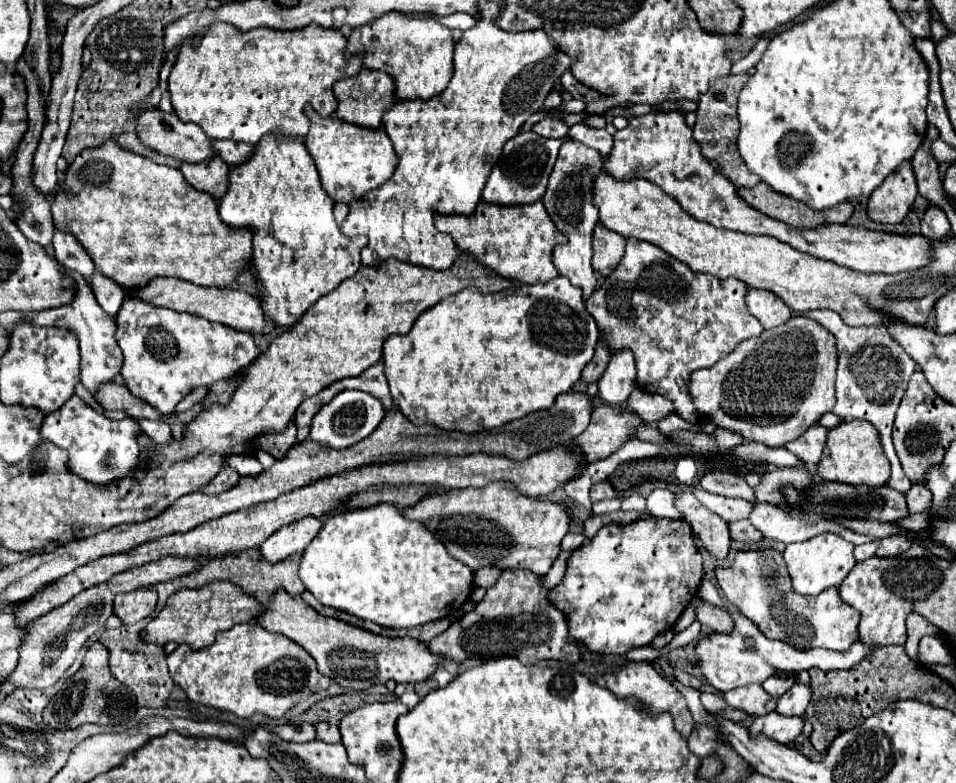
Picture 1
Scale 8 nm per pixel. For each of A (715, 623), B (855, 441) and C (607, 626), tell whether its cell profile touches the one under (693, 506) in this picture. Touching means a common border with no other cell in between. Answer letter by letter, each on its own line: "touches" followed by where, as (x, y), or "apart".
A: apart
B: apart
C: touches (691, 530)

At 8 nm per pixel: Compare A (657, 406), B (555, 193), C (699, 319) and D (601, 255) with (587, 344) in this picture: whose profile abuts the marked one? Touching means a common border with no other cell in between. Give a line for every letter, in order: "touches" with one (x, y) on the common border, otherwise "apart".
A: apart
B: touches (574, 285)
C: touches (593, 319)
D: apart

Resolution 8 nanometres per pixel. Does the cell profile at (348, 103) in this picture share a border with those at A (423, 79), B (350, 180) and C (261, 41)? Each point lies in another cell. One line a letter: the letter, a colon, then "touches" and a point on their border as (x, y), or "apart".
A: touches (386, 74)
B: touches (356, 123)
C: touches (333, 90)

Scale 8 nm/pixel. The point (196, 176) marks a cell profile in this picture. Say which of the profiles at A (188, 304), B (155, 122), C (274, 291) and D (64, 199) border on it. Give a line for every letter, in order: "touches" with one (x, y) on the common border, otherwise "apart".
A: apart
B: touches (200, 162)
C: touches (227, 186)
D: touches (195, 187)

